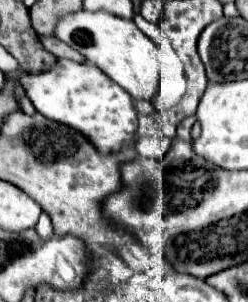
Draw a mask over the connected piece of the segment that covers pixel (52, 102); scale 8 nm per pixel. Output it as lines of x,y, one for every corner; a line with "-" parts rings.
57,60
53,68
41,74
19,72
19,84
39,114
79,130
101,154
119,152
137,130
133,98
91,62
79,64
73,60

